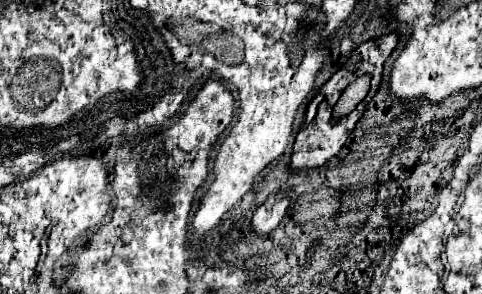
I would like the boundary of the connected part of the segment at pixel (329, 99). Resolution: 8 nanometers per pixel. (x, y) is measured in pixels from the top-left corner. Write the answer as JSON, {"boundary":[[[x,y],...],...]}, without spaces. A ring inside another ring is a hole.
{"boundary":[[[345,68],[345,70],[341,70],[339,78],[333,78],[333,80],[329,80],[329,82],[325,82],[325,84],[321,86],[319,92],[323,94],[323,102],[317,106],[317,112],[315,112],[315,116],[313,116],[313,122],[307,124],[307,128],[301,128],[299,134],[295,136],[293,156],[291,156],[291,162],[289,162],[289,170],[291,170],[291,172],[295,172],[295,170],[305,170],[305,168],[319,168],[319,166],[323,166],[329,158],[333,158],[333,156],[343,148],[345,140],[349,138],[351,130],[355,128],[357,120],[361,118],[361,114],[363,114],[367,102],[361,102],[351,114],[347,114],[347,116],[341,118],[339,122],[331,122],[331,108],[333,108],[333,104],[337,102],[335,96],[339,96],[339,90],[347,88],[347,84],[353,82],[355,76],[357,76],[357,74],[351,76],[349,70]],[[333,90],[335,90],[335,92],[333,92]]]}

